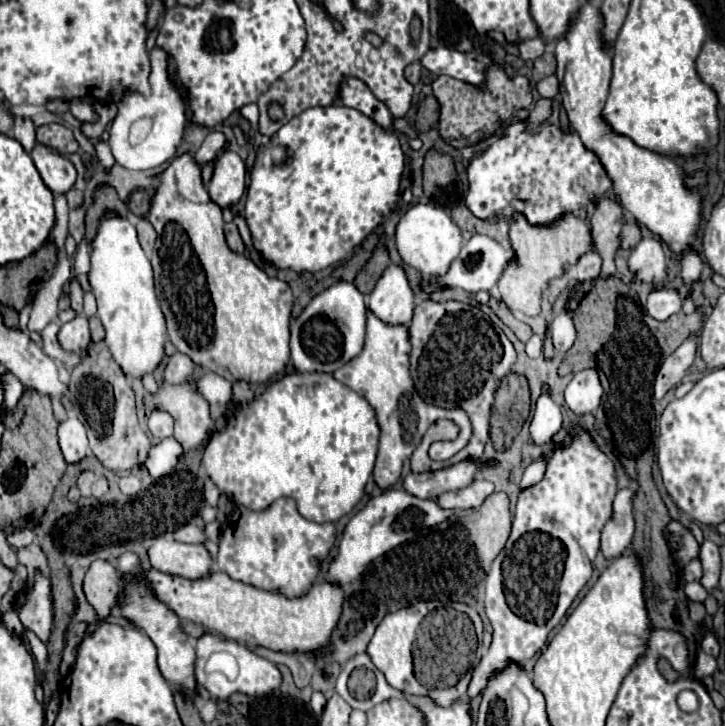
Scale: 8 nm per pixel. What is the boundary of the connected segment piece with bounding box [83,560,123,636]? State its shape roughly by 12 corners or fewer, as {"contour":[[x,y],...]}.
{"contour":[[109,560],[89,566],[83,590],[97,612],[91,636],[111,614],[123,582]]}

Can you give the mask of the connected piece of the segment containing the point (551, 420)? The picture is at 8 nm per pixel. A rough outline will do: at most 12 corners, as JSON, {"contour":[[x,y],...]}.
{"contour":[[543,394],[531,420],[531,438],[539,446],[561,430],[561,408]]}

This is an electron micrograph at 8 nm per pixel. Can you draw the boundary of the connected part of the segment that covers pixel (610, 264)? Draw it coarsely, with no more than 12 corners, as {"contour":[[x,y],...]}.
{"contour":[[601,198],[591,218],[601,276],[617,272],[623,206]]}

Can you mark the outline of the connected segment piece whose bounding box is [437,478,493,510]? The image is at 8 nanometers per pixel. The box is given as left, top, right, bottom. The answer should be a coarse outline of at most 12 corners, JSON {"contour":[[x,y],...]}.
{"contour":[[483,478],[461,490],[441,494],[441,508],[479,508],[493,484]]}

